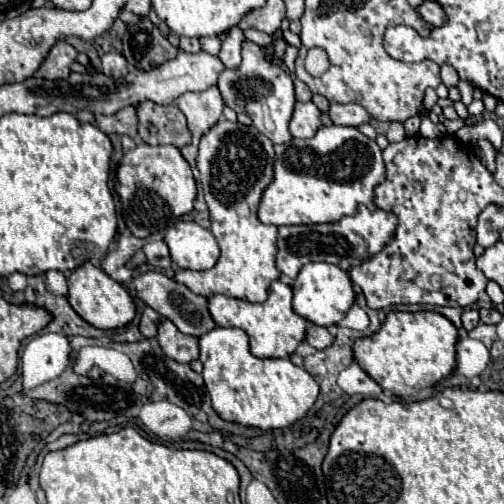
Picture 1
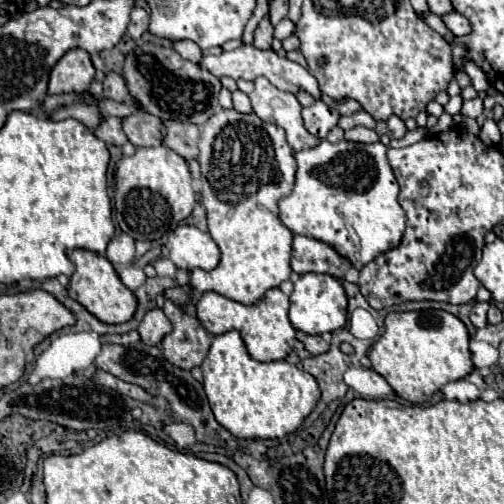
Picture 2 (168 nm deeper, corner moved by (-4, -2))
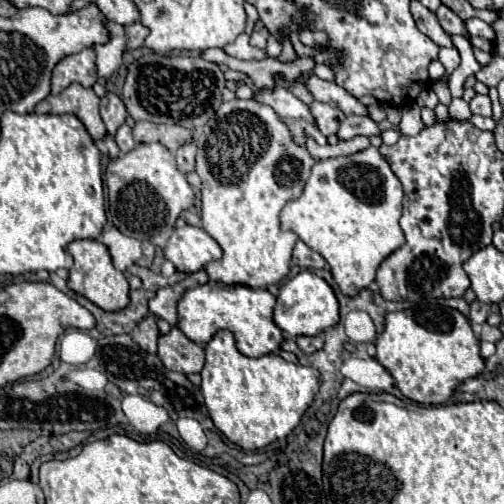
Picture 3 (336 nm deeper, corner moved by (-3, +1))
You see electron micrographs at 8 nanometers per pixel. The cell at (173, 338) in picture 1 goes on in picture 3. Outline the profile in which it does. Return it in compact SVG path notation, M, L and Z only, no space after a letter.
M178 327L158 339L158 357L166 369L178 373L200 373L204 367L204 349L184 337Z

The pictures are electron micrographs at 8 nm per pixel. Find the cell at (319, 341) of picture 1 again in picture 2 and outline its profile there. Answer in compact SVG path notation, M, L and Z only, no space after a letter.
M299 332L297 338L305 344L305 350L311 352L311 354L323 354L329 350L329 342L323 340L321 336L317 334L305 334L305 332Z

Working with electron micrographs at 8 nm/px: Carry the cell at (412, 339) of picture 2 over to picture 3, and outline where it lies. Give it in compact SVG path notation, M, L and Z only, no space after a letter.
M432 305L432 309L408 309L408 311L396 311L386 315L386 327L376 339L376 359L384 365L384 369L394 377L396 387L408 397L410 401L416 401L420 405L440 405L446 403L456 387L464 383L466 379L472 379L480 375L484 369L484 359L480 357L480 341L476 339L470 321L456 309Z

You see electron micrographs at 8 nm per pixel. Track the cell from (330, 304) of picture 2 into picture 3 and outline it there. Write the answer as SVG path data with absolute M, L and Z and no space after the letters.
M300 271L296 277L284 281L276 297L272 321L290 335L318 335L338 323L338 301L332 287L312 271Z

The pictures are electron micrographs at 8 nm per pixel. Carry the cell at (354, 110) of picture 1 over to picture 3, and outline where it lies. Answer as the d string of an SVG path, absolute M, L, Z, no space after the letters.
M370 117L346 119L338 129L338 139L352 139L352 137L358 137L358 135L366 135L366 137L380 135L380 129Z

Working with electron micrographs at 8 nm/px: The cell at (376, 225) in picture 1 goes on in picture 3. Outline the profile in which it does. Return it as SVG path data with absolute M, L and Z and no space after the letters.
M302 241L296 243L292 261L294 261L300 269L322 269L322 267L326 267L324 257L320 257L316 251L312 251L312 249L310 249L306 243L302 243Z

